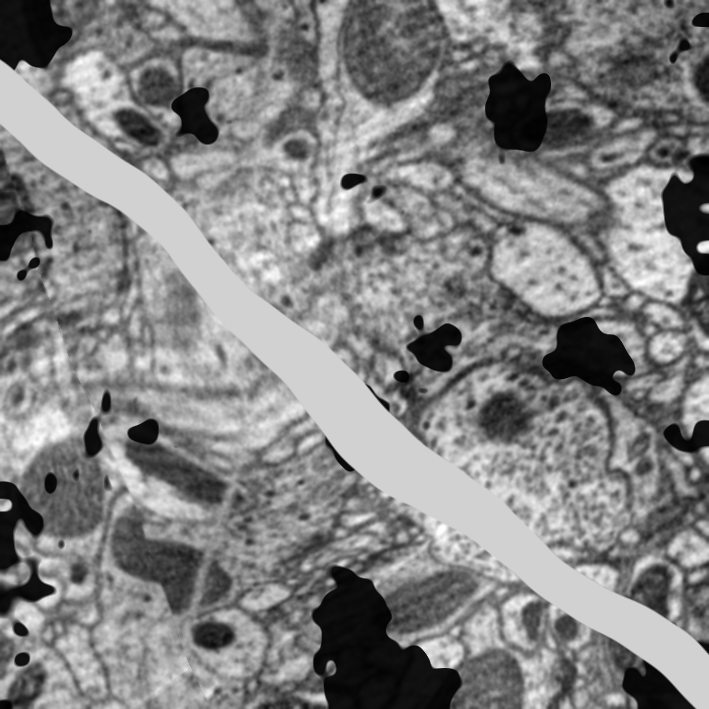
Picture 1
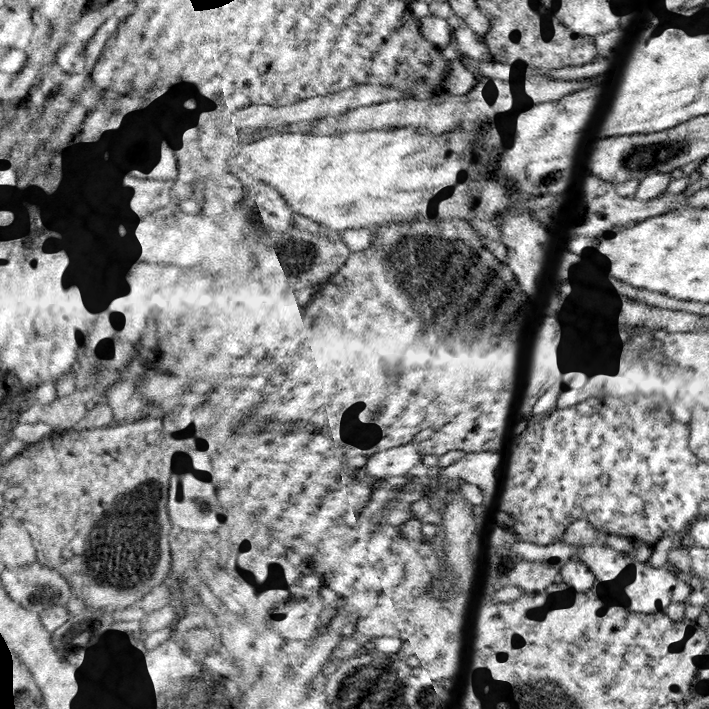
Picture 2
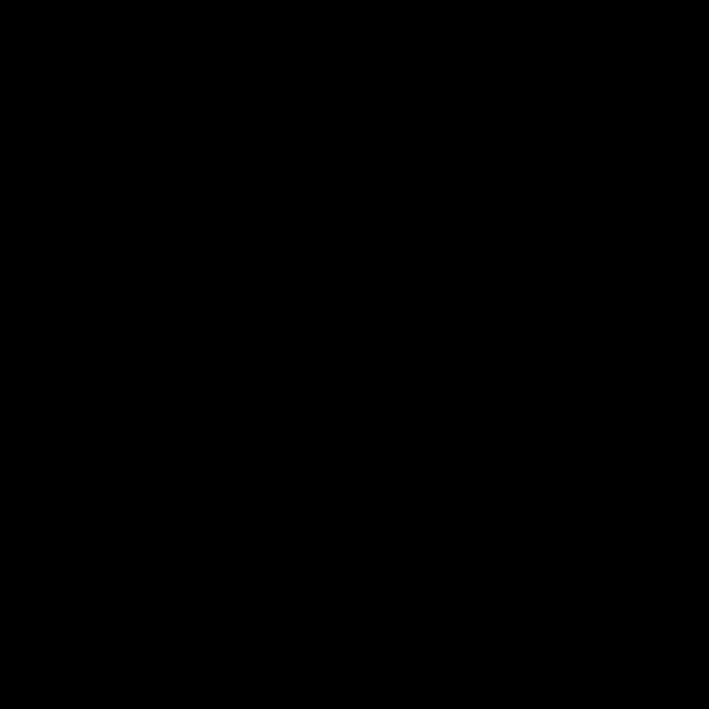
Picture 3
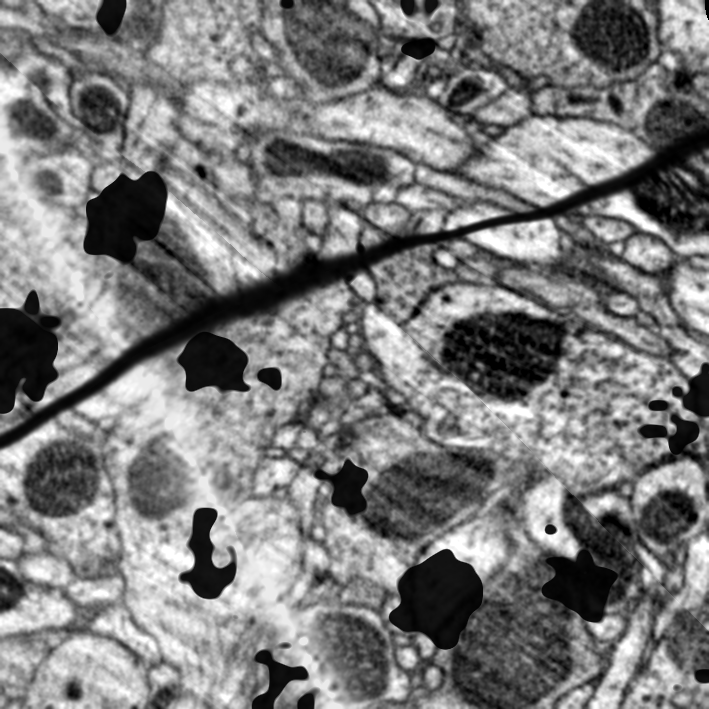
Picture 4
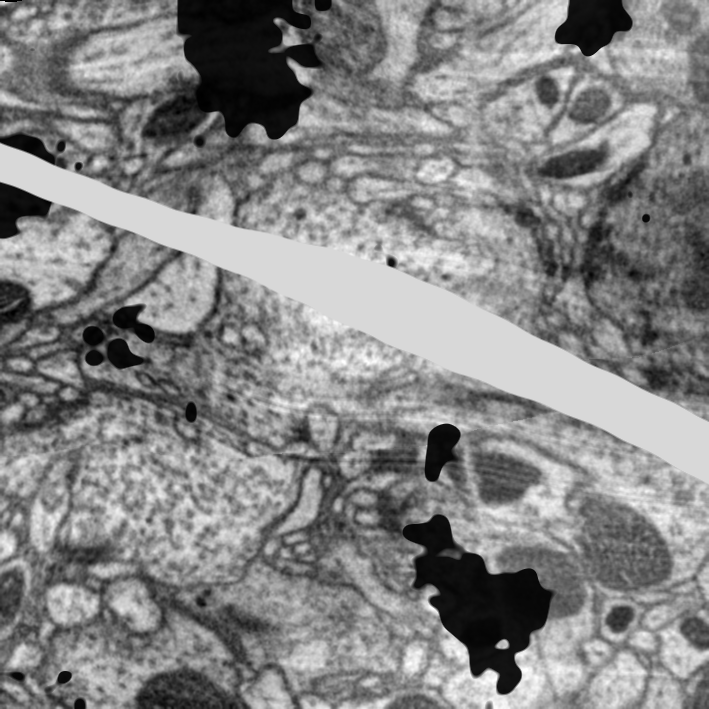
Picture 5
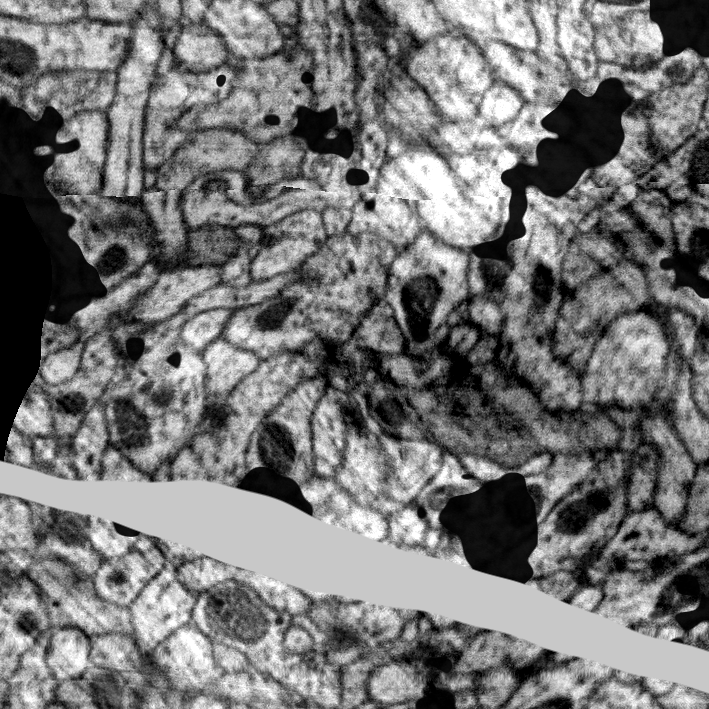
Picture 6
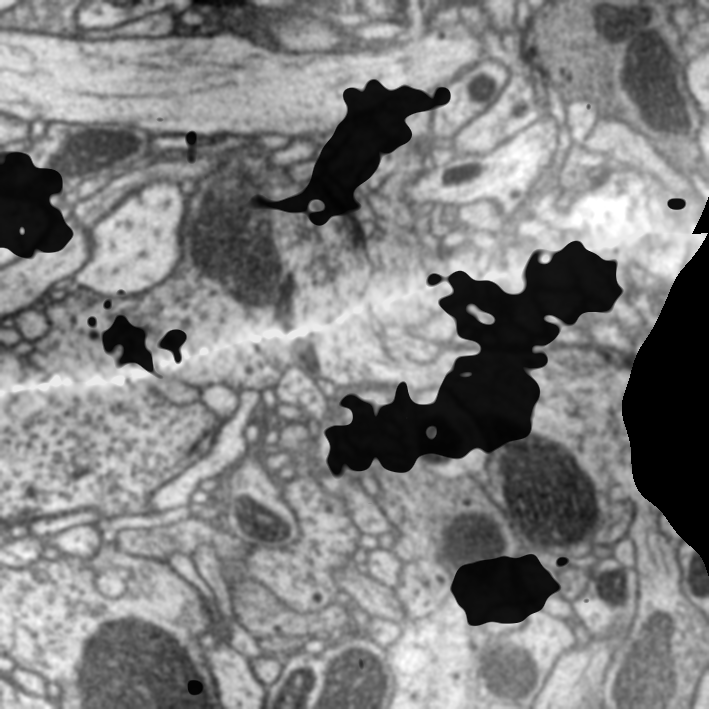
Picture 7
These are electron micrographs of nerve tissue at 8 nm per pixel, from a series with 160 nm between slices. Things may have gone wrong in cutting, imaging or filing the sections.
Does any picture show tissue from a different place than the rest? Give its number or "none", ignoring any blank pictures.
6

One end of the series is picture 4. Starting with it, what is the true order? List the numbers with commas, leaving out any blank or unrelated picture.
4, 1, 5, 7, 2

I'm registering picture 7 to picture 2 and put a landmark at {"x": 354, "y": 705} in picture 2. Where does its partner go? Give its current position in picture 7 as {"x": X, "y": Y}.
{"x": 373, "y": 677}

